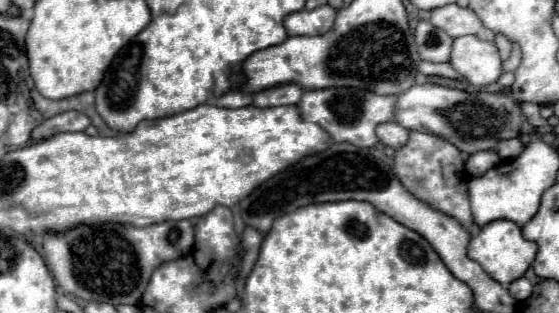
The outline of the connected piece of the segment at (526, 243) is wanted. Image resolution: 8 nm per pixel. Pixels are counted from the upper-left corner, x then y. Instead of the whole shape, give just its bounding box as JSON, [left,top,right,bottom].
[469,219,537,287]

